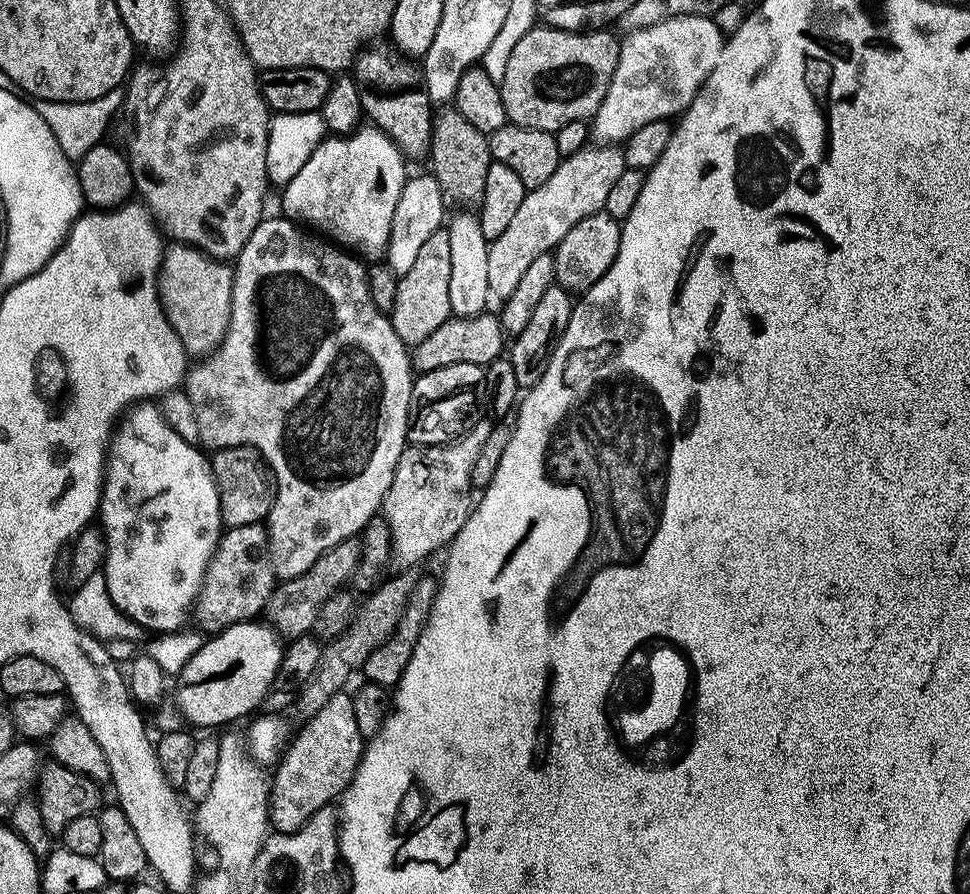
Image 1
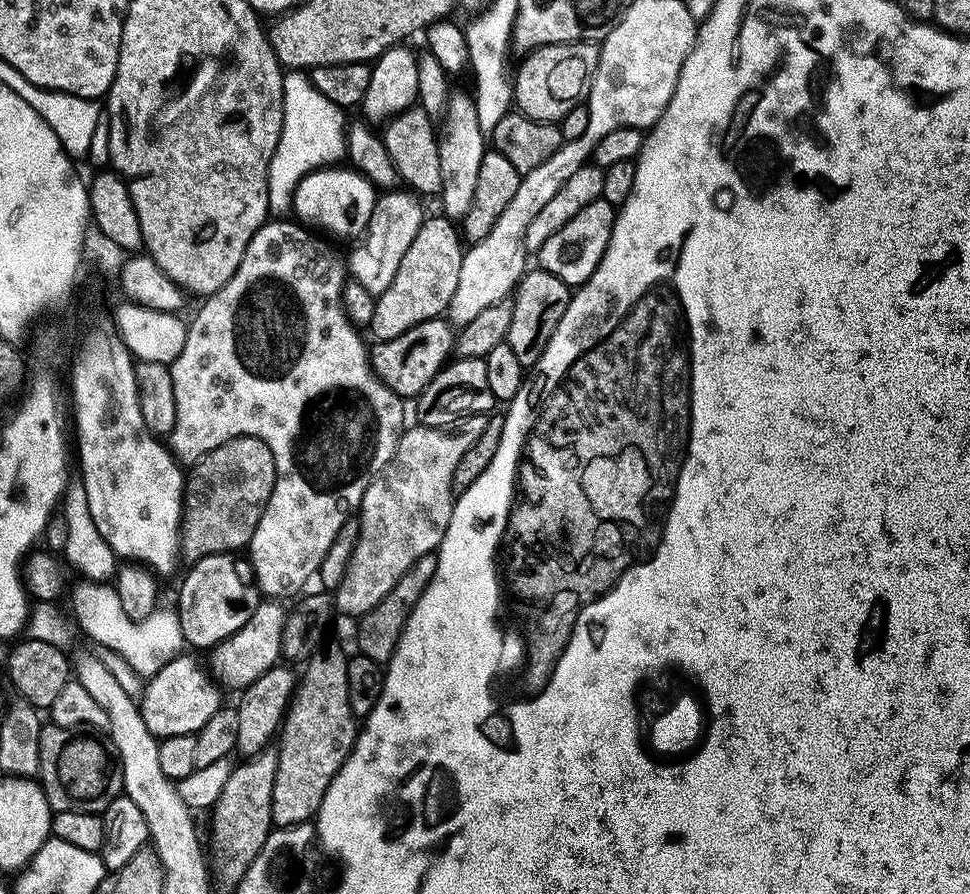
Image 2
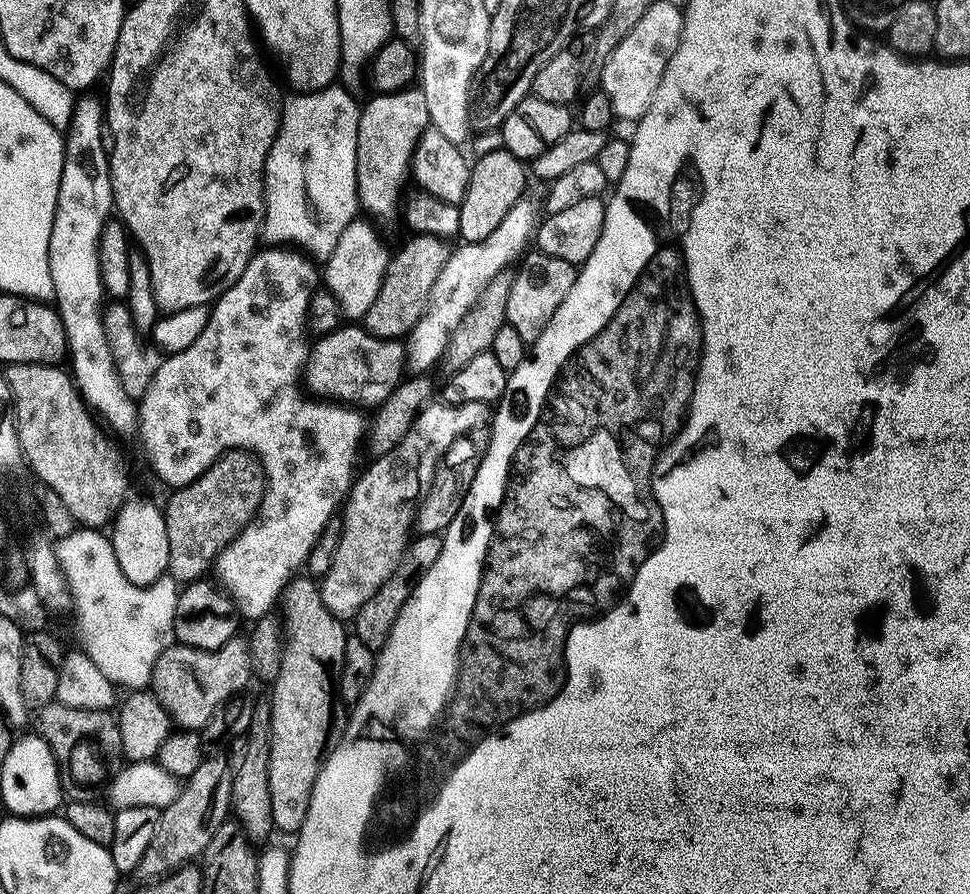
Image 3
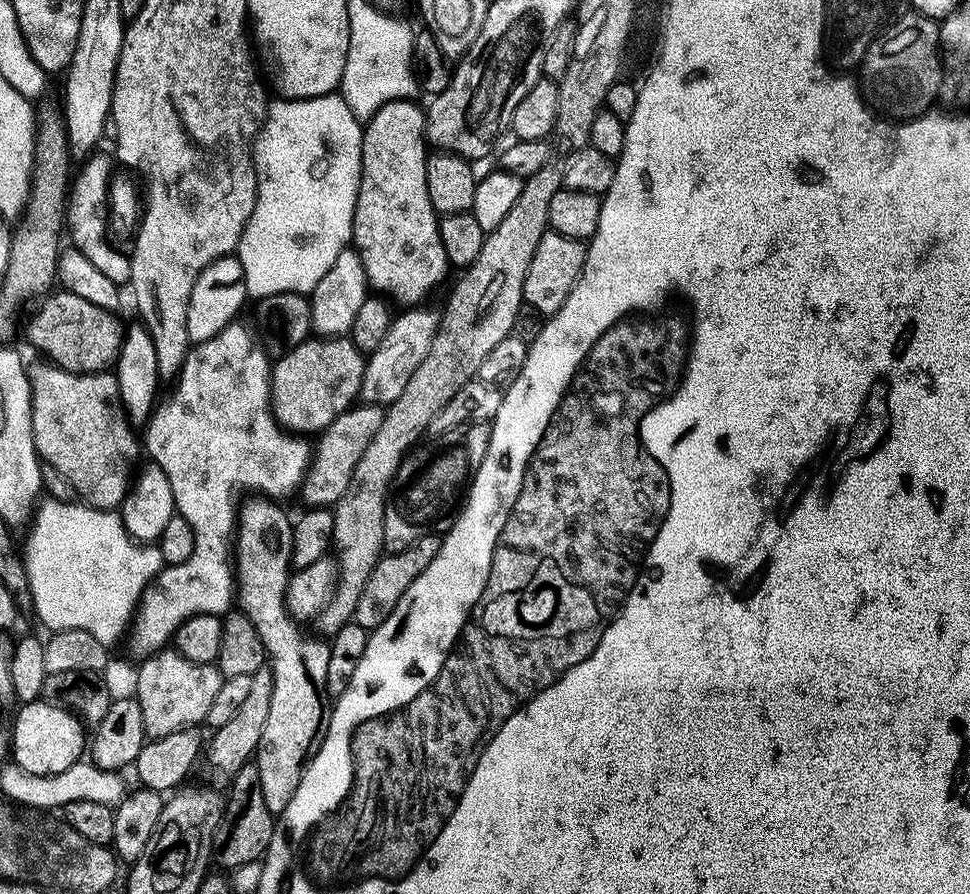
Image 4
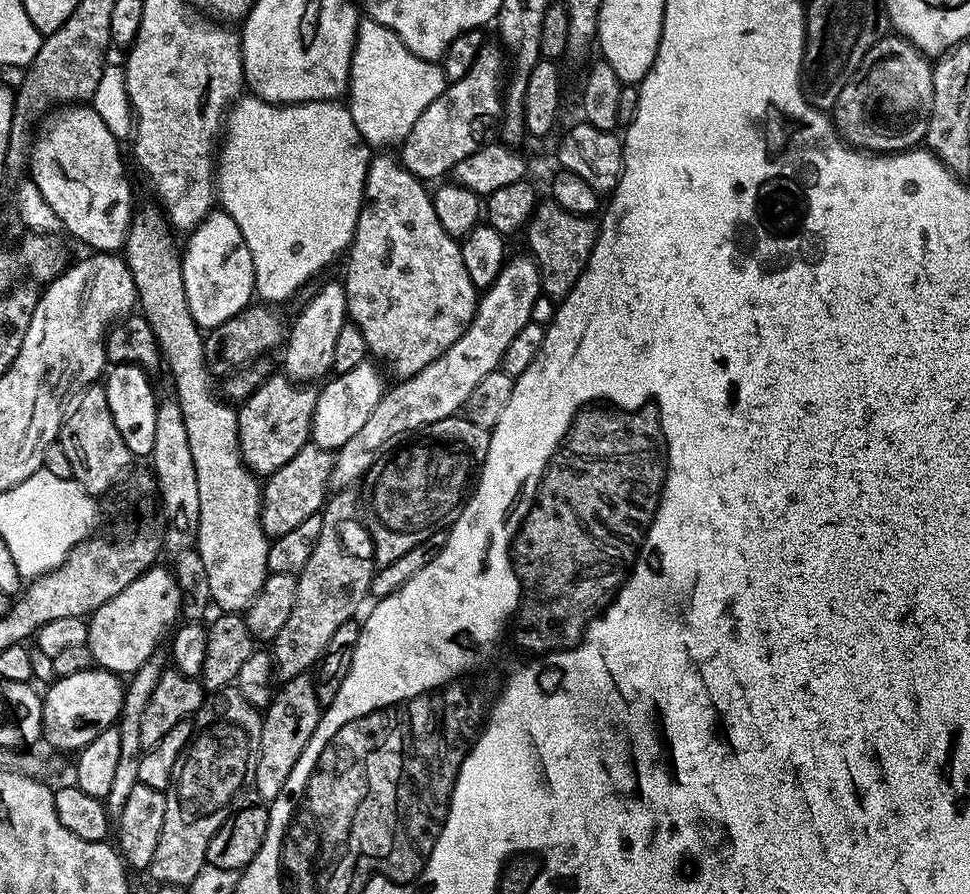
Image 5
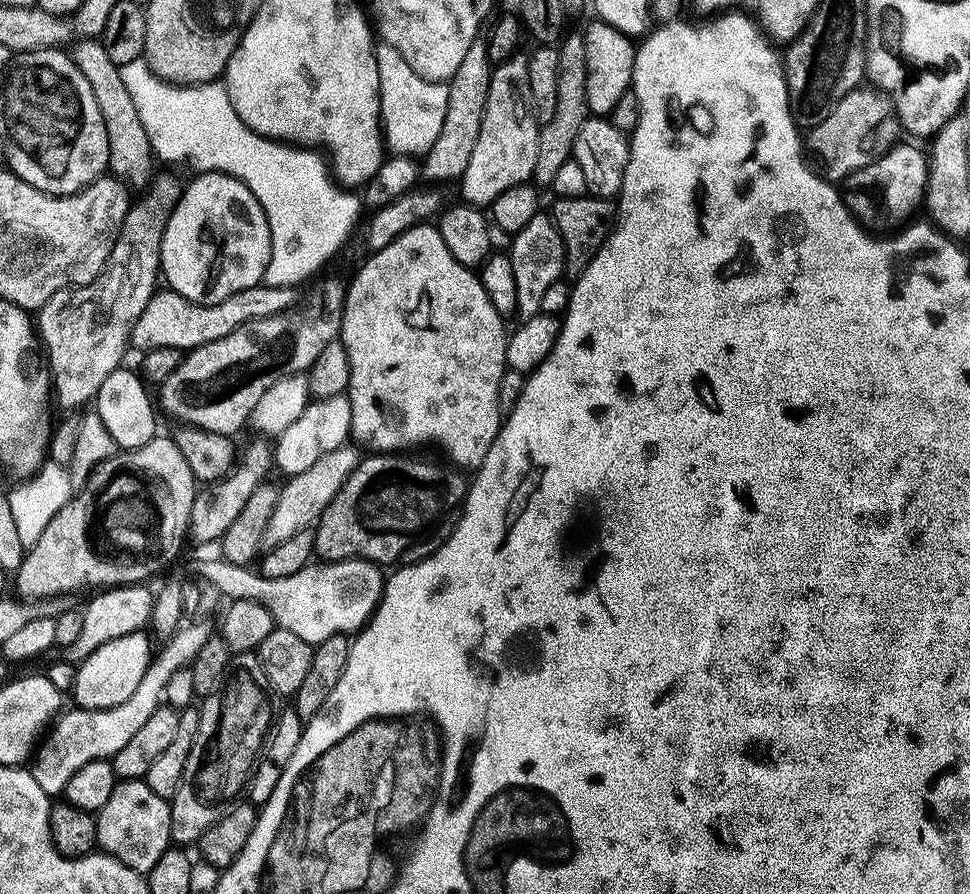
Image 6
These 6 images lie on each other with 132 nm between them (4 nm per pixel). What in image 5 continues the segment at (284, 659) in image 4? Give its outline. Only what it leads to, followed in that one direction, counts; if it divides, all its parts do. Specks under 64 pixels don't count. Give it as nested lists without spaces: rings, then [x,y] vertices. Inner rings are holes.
[[[163,211],[137,215],[128,229],[126,261],[133,274],[139,311],[150,322],[160,344],[163,363],[172,371],[172,380],[176,383],[174,396],[185,416],[201,499],[201,526],[195,551],[206,565],[212,604],[220,607],[219,611],[224,614],[244,614],[270,575],[270,541],[262,526],[264,494],[261,481],[244,464],[240,453],[237,409],[212,393],[213,373],[204,350],[206,336],[190,314],[184,261],[172,246],[172,236],[173,229]],[[311,675],[296,676],[283,685],[284,689],[275,693],[274,699],[266,709],[264,729],[260,739],[260,750],[254,761],[254,788],[261,801],[271,802],[282,794],[282,786],[290,782],[290,774],[294,774],[294,766],[298,766],[298,758],[310,746],[310,738],[320,725],[322,709],[318,702],[316,685]]]

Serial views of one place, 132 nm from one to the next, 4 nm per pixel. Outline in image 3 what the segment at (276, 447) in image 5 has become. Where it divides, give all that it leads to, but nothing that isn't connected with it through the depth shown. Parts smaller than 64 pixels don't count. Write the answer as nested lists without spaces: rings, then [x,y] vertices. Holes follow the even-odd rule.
[[[352,324],[321,337],[316,343],[309,353],[304,375],[305,387],[313,397],[372,410],[383,405],[406,378],[403,341],[374,338],[362,326]]]

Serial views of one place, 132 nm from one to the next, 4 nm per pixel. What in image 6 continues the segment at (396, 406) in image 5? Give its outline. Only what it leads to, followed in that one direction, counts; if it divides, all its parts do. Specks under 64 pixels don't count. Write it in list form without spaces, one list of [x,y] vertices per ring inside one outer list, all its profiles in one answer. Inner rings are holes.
[[[546,214],[536,216],[526,229],[518,233],[511,241],[512,265],[514,279],[518,285],[518,306],[516,316],[521,321],[529,320],[542,313],[542,302],[549,293],[550,286],[563,281],[568,267],[568,255],[562,242],[562,234],[558,234],[556,225]],[[352,446],[334,450],[330,454],[326,454],[326,458],[318,458],[318,462],[314,462],[314,466],[310,466],[310,470],[306,470],[306,474],[298,474],[287,481],[288,485],[279,491],[280,497],[278,498],[278,506],[274,510],[274,518],[270,518],[270,526],[264,535],[265,549],[278,548],[283,543],[290,542],[296,535],[309,531],[313,526],[320,523],[322,514],[330,506],[330,502],[334,502],[334,498],[338,498],[342,486],[346,486],[346,482],[354,474],[354,470],[361,462],[361,453],[358,454],[355,450],[357,451]]]

